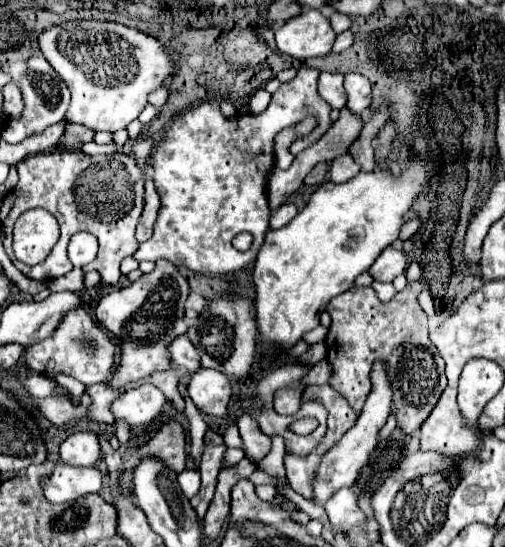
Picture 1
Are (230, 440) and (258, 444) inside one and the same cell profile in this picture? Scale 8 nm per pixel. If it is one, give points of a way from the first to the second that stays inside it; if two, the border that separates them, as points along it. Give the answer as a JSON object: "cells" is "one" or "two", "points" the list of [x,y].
{"cells":"two","points":[[236,422],[238,429],[240,431],[240,437],[242,437],[242,441],[244,442],[244,451]]}

